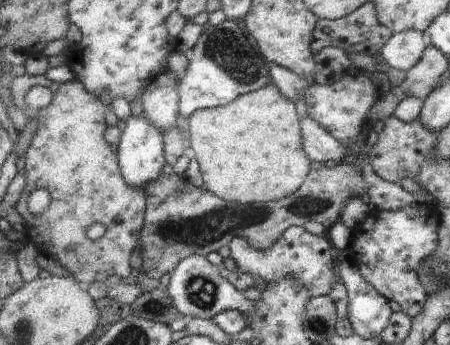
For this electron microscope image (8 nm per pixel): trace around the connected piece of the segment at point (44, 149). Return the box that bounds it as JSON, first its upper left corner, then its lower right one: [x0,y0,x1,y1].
[16,78,146,287]

